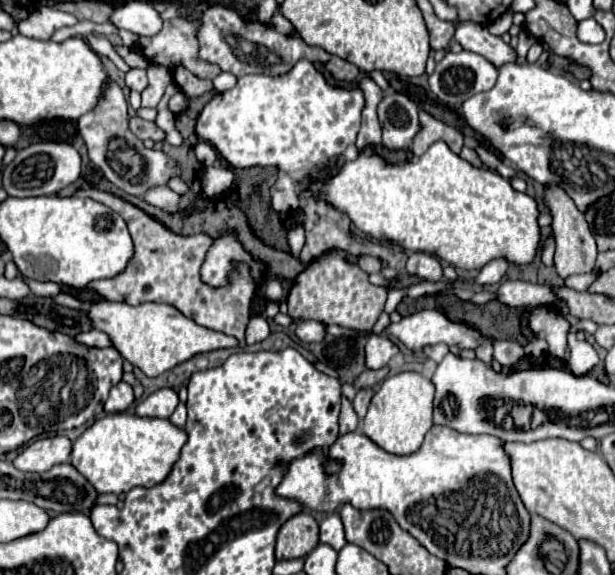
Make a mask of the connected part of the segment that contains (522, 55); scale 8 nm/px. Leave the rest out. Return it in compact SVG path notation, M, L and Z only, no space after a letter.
M522 29L522 33L518 35L518 49L516 49L518 55L516 55L516 63L524 63L524 61L526 61L526 51L530 49L530 45L532 45L534 41L536 41L536 39L534 39L528 31Z

